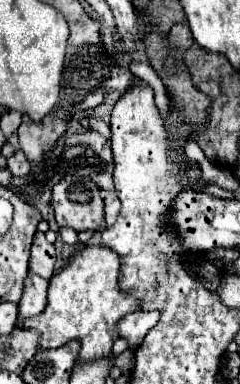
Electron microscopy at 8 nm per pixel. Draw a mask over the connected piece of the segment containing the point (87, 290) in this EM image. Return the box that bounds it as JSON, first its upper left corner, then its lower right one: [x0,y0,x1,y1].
[21,245,139,363]

